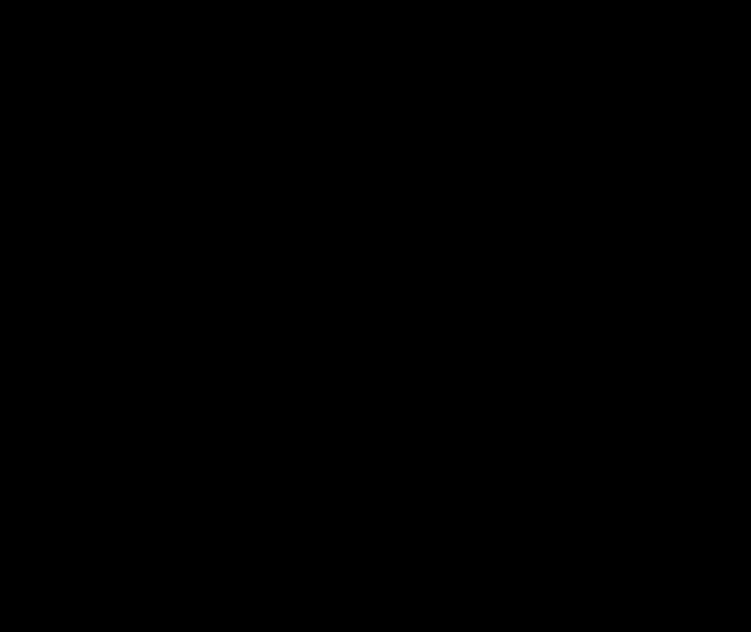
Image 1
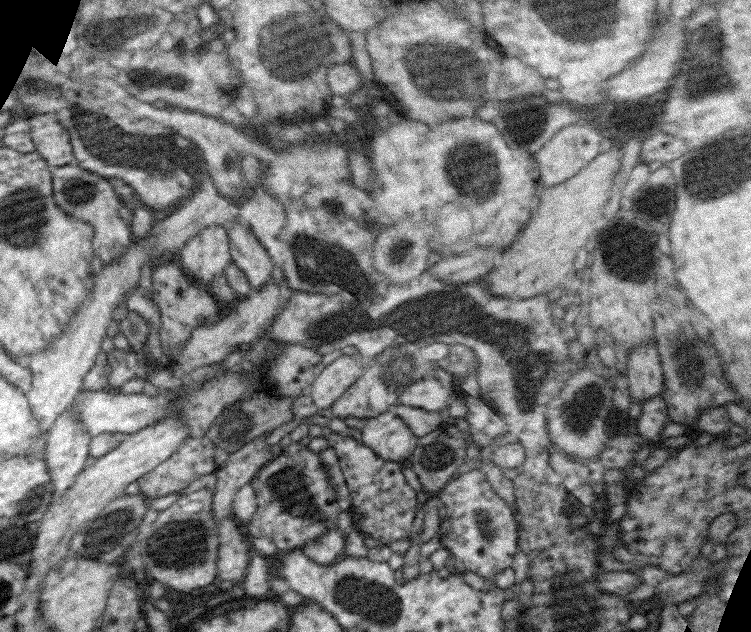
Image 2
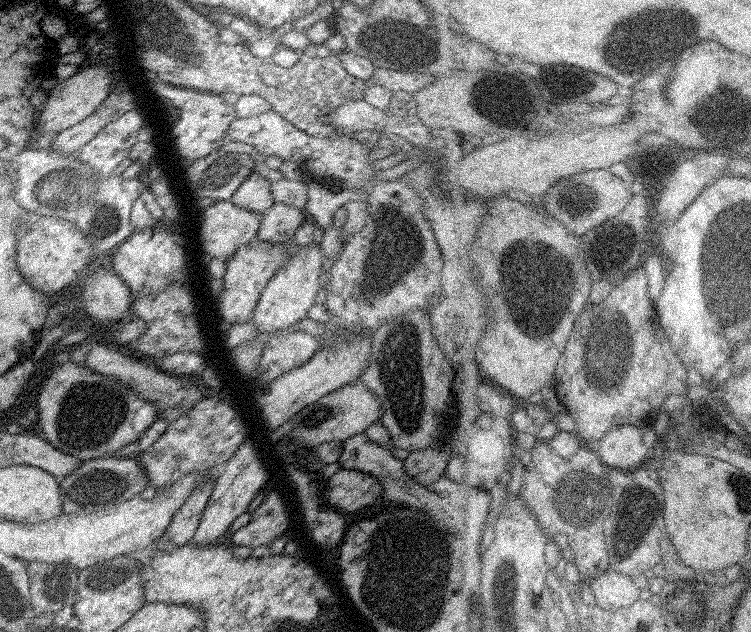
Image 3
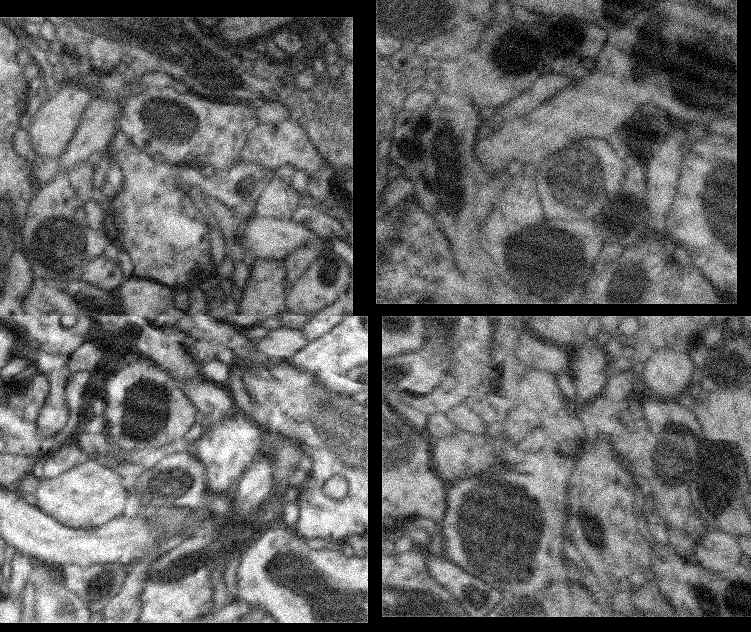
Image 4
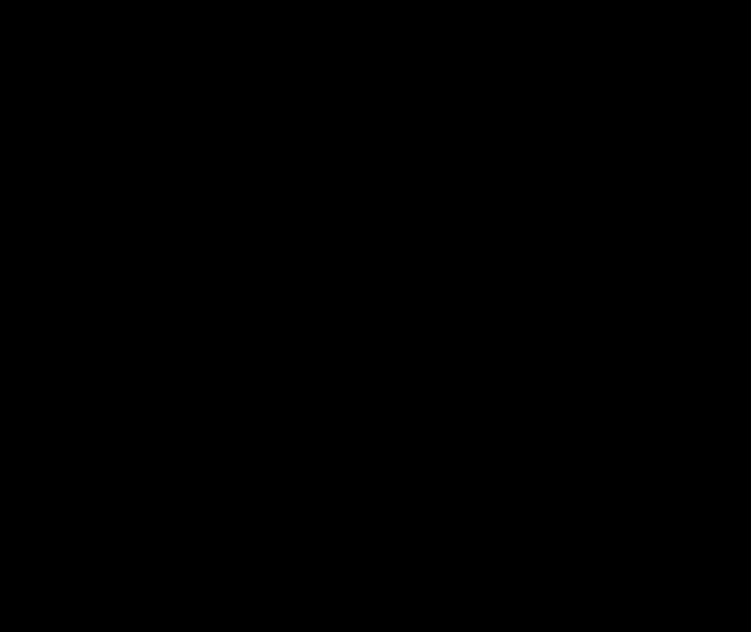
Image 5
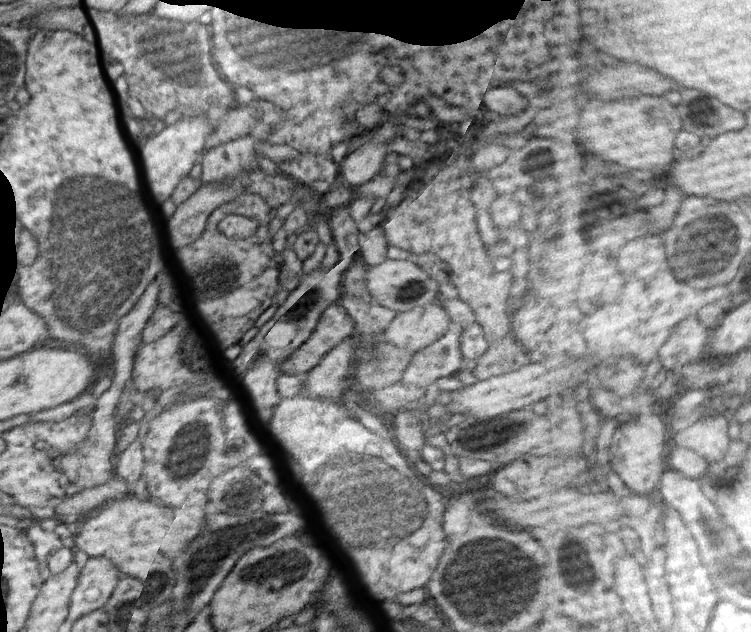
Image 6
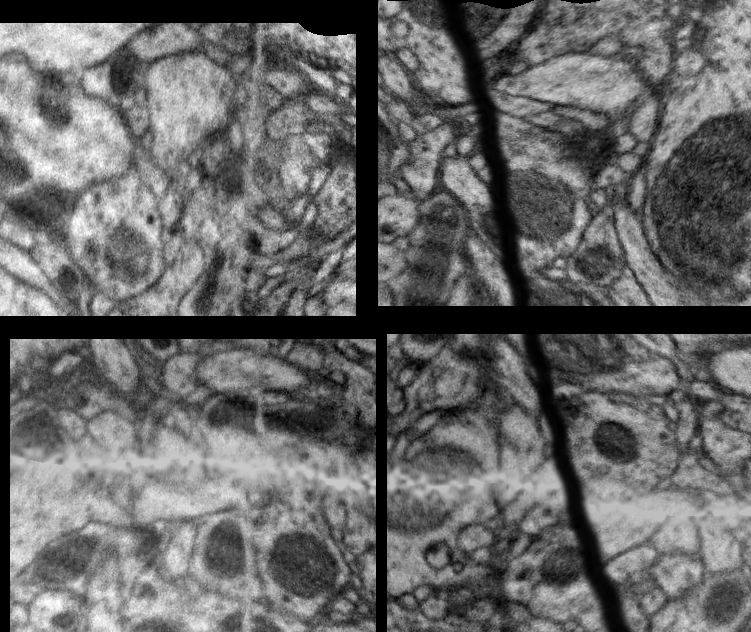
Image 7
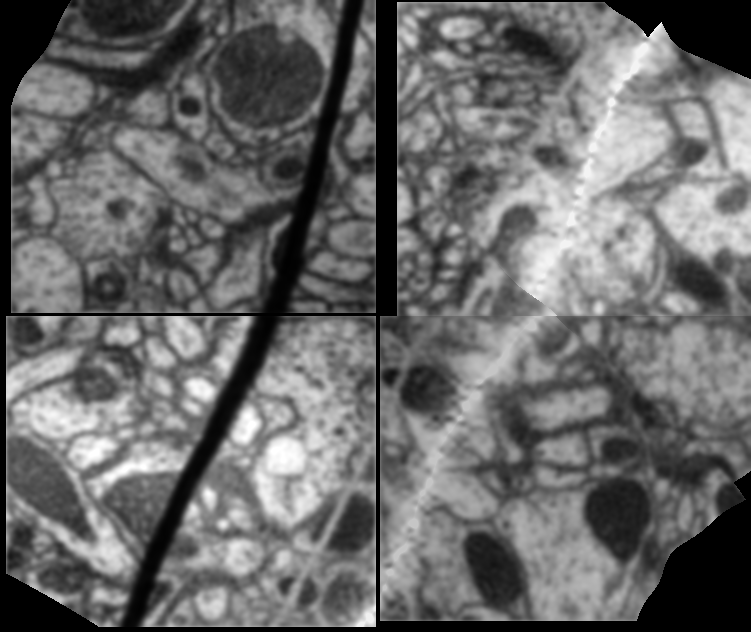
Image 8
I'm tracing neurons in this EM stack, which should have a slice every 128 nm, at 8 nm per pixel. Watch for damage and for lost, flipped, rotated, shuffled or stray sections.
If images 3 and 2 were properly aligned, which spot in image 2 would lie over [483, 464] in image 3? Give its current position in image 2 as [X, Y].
[300, 152]

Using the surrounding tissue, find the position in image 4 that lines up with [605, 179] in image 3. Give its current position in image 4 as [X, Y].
[600, 153]

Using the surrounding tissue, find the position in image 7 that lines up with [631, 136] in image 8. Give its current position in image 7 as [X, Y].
[172, 82]

